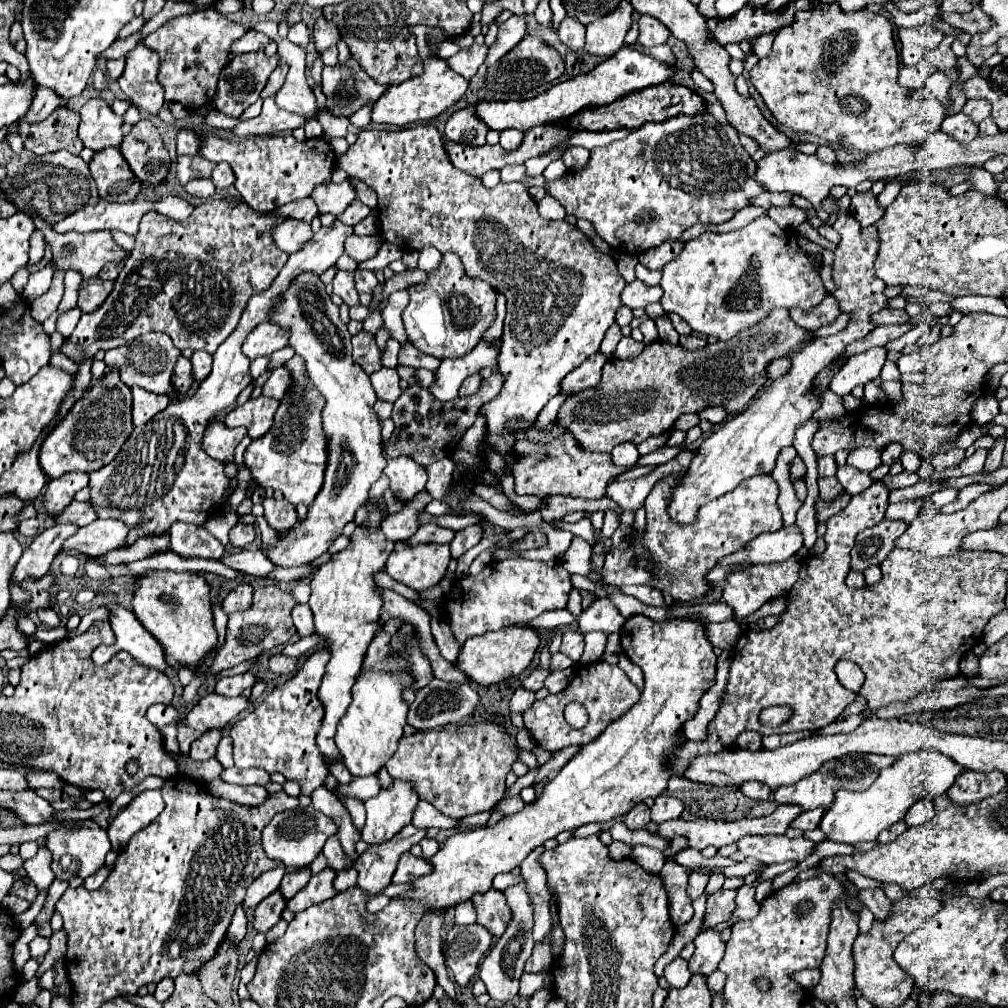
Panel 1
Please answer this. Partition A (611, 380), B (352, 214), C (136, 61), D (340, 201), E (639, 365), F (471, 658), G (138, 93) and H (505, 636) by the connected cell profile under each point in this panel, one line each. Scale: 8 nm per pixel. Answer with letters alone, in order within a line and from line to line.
A E
B
C G
D
F H

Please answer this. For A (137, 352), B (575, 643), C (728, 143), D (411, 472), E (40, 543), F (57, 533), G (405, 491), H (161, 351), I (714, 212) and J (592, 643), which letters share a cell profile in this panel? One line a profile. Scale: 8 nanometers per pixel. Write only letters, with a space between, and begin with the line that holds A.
A H
B
C I
D G
E F
J

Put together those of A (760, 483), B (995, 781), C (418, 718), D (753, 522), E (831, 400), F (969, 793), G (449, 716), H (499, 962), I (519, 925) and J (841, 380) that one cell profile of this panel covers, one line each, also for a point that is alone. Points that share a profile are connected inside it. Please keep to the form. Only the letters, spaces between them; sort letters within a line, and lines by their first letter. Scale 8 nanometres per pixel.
A D
B F
C G
E
H I
J

